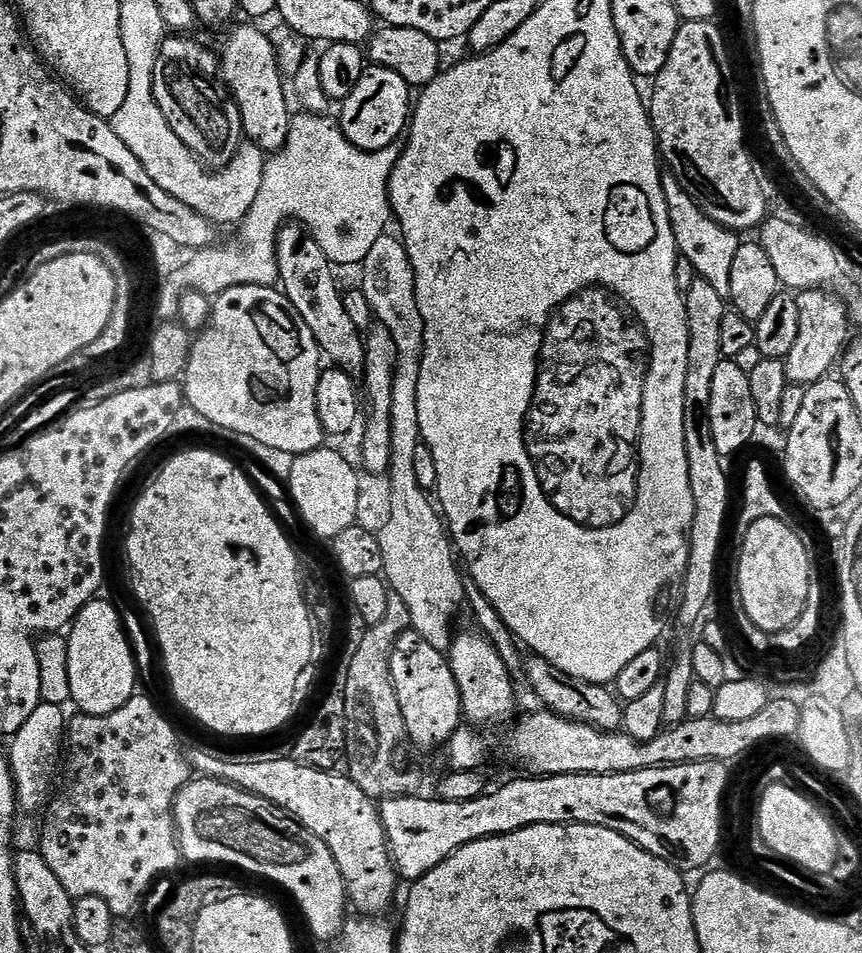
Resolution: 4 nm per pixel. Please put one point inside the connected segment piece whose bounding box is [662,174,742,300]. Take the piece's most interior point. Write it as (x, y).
(711, 248)

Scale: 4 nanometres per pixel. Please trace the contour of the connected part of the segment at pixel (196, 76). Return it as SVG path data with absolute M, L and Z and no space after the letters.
M172 34L160 47L151 80L154 98L168 128L182 138L201 164L219 170L228 167L240 149L244 124L240 121L236 99L222 79L217 53L188 38L184 34Z

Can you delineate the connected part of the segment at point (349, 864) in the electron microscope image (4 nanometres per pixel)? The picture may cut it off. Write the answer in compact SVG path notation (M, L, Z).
M204 748L187 753L193 773L205 780L233 784L244 792L261 796L277 808L283 808L293 820L310 830L326 846L338 862L348 902L364 918L380 918L396 896L398 873L388 851L388 839L380 821L377 801L367 796L346 774L307 768L297 760L232 760L227 764L220 756L211 756Z

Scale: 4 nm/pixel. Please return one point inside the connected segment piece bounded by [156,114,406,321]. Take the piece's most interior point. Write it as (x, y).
(338, 193)

